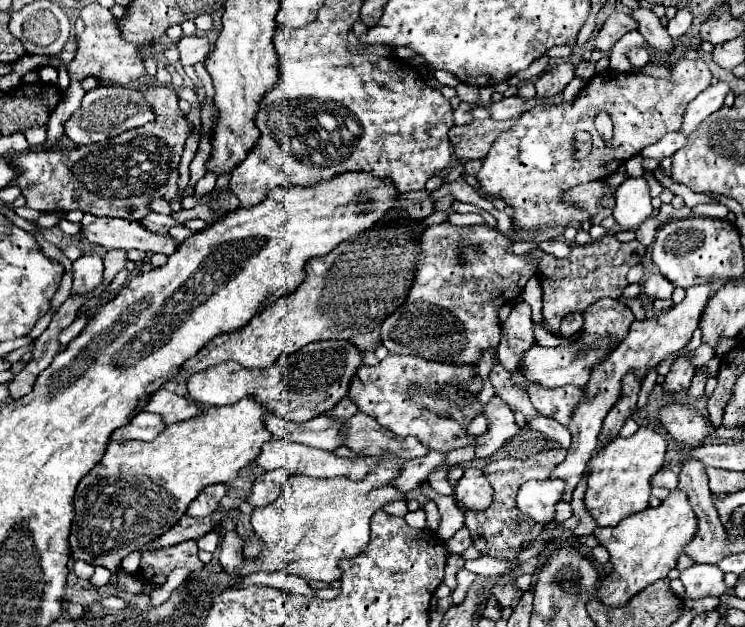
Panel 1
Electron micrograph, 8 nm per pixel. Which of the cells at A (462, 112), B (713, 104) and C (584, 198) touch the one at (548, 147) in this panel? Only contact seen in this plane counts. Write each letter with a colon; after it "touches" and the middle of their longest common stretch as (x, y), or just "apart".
A: apart
B: touches (689, 104)
C: touches (574, 187)

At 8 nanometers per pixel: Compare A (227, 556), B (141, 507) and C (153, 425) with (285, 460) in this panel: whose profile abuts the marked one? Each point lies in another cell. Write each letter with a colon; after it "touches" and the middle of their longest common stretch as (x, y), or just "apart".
A: apart
B: touches (261, 448)
C: apart

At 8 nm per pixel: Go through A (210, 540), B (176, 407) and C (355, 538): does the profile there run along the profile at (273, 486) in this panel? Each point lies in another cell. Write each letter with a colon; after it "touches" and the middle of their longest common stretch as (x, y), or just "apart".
A: apart
B: apart
C: touches (276, 497)

